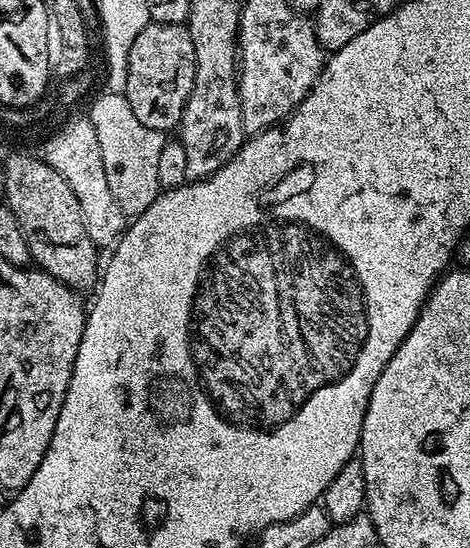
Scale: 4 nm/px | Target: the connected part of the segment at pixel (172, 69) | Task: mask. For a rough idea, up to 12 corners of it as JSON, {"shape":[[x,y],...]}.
{"shape":[[184,25],[134,39],[123,93],[135,119],[167,134],[194,87]]}

